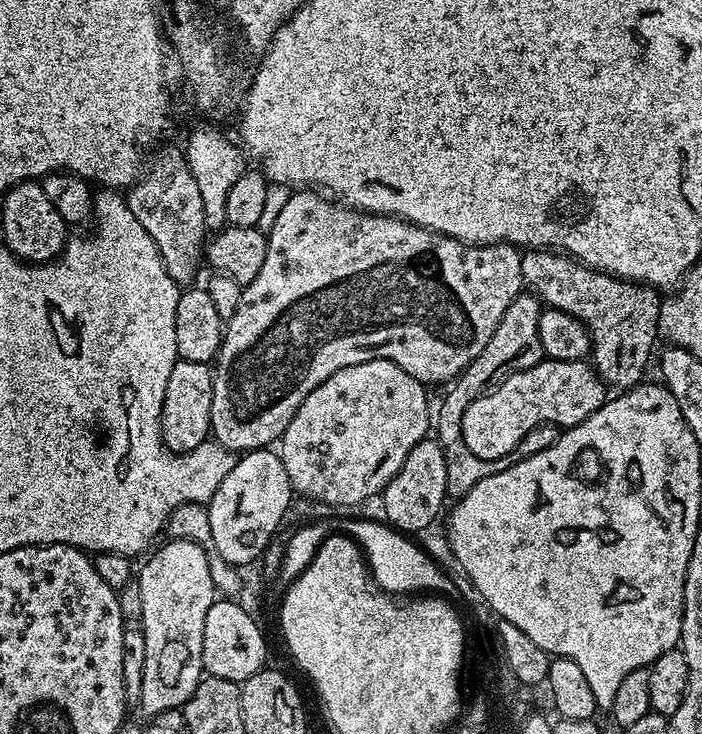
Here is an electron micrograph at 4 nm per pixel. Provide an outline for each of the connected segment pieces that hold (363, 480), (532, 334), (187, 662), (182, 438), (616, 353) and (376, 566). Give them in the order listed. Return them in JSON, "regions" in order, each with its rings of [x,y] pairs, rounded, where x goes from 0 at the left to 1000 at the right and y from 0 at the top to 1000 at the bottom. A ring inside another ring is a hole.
{"regions":[[[[528,490],[481,504],[422,556],[419,569],[396,601],[396,620],[407,635],[417,672],[440,676],[473,692],[501,692],[528,676],[540,677],[570,642],[578,619],[611,593],[605,525],[554,490]]],[[[762,402],[735,403],[732,411],[726,411],[721,428],[715,428],[715,436],[709,439],[698,466],[692,466],[692,477],[687,477],[687,482],[681,482],[681,488],[675,488],[675,493],[670,493],[665,504],[657,512],[650,514],[648,526],[644,527],[651,526],[651,529],[640,527],[637,530],[637,533],[640,531],[638,541],[634,542],[632,552],[627,556],[624,601],[632,612],[634,624],[638,628],[637,674],[640,677],[660,676],[668,662],[679,659],[682,654],[692,651],[704,642],[702,628],[688,627],[670,619],[670,613],[661,608],[661,598],[655,590],[655,571],[667,549],[679,545],[685,540],[687,531],[694,530],[702,520],[711,520],[718,514],[729,512],[735,507],[745,507],[748,501],[758,501],[776,489],[766,460],[766,439],[771,424],[771,410]]],[[[241,734],[205,770],[198,770],[202,834],[197,843],[208,869],[208,902],[202,913],[202,946],[197,963],[211,978],[232,969],[261,966],[262,958],[285,933],[291,903],[288,902],[288,853],[293,853],[293,831],[311,815],[311,805],[301,790],[299,757],[293,747],[276,737]]],[[[252,489],[248,504],[242,504],[242,520],[236,520],[236,537],[228,565],[231,602],[245,616],[269,616],[298,598],[302,586],[299,553],[302,552],[302,515],[305,507],[295,496]]],[[[758,341],[741,350],[741,379],[752,387],[759,399],[779,418],[792,420],[796,425],[812,429],[826,437],[842,459],[840,490],[850,512],[862,525],[873,523],[877,531],[893,531],[906,527],[919,516],[917,500],[923,496],[923,484],[929,480],[929,467],[936,467],[937,448],[934,433],[940,426],[942,410],[934,409],[930,394],[897,381],[880,381],[865,376],[848,365],[833,365],[830,360],[803,346],[788,346],[781,341]]],[[[496,708],[487,719],[514,745],[531,792],[543,805],[561,812],[611,807],[638,812],[647,796],[640,785],[580,729],[546,710]]]]}

